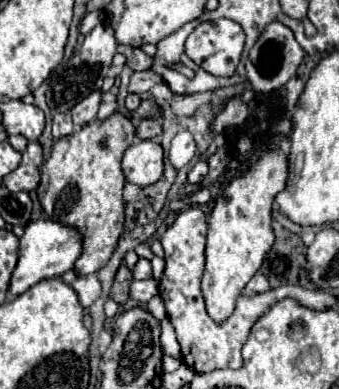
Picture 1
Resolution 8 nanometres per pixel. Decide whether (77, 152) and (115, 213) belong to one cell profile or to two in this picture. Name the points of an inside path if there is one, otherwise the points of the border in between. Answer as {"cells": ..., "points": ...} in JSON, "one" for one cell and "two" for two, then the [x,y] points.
{"cells":"one","points":[[85,167],[87,182],[115,204]]}

